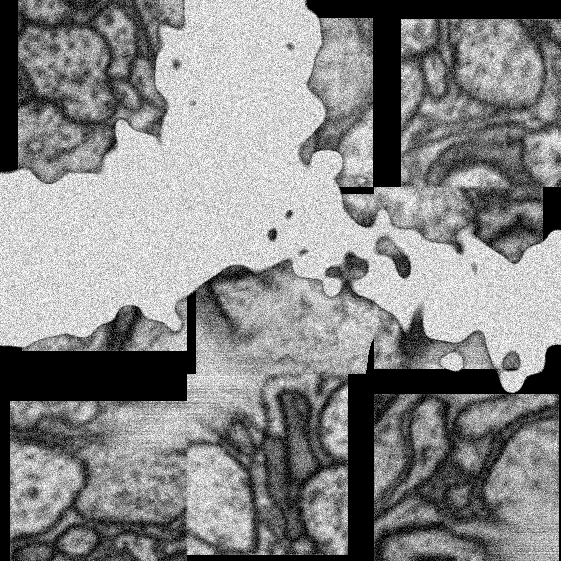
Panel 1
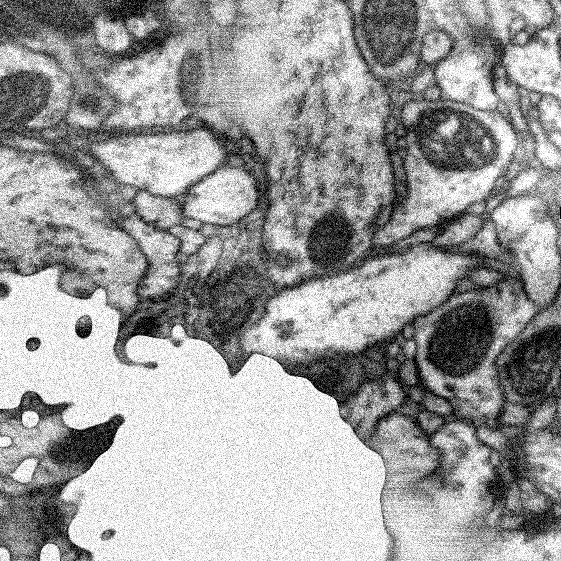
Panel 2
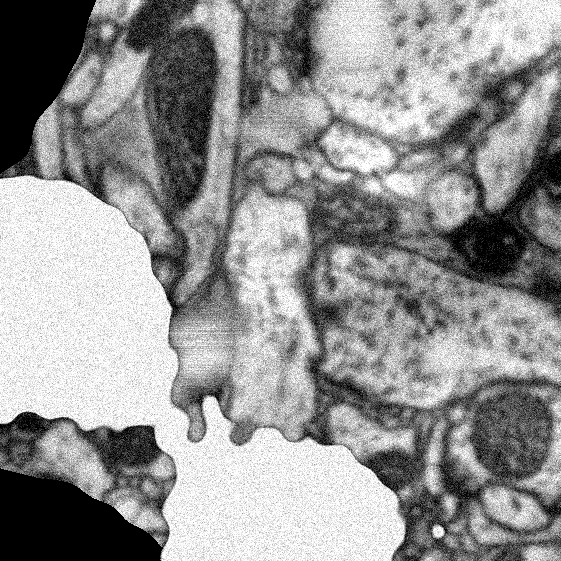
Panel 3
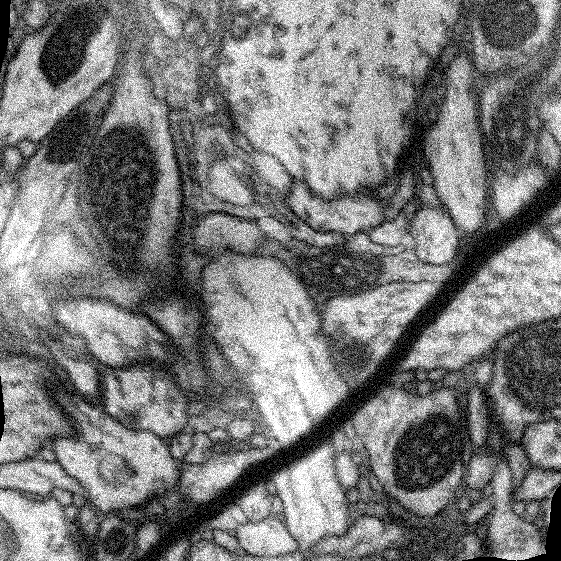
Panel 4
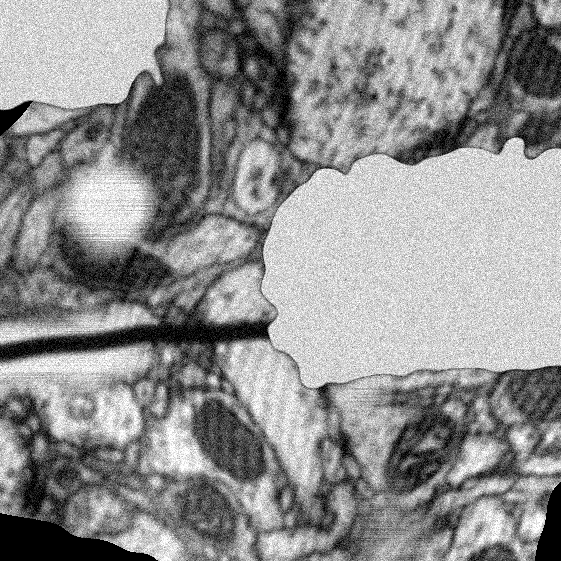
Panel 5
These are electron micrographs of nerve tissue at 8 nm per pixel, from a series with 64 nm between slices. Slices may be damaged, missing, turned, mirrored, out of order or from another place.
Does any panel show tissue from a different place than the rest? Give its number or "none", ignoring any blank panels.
1

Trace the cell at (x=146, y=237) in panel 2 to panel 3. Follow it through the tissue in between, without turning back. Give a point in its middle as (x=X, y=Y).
(x=345, y=147)

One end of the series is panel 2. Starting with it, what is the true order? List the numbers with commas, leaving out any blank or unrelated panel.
2, 5, 4, 3

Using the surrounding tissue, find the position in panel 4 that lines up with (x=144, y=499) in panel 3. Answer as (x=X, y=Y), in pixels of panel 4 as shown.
(x=217, y=548)

